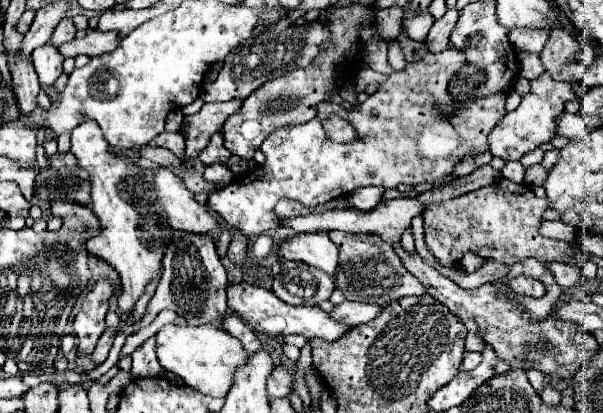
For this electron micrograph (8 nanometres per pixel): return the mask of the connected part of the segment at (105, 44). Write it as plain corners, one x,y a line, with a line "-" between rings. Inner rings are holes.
89,32
85,38
81,40
71,40
71,42
65,42
59,48
59,52
67,58
67,56
77,56
77,54
87,54
87,56
101,56
105,52
111,52
119,46
119,40
117,40
117,34
105,34
105,32

